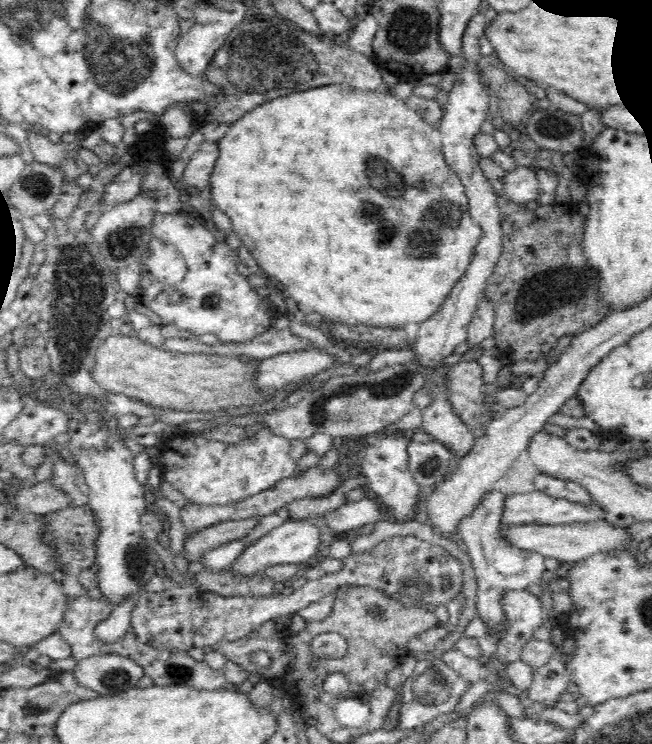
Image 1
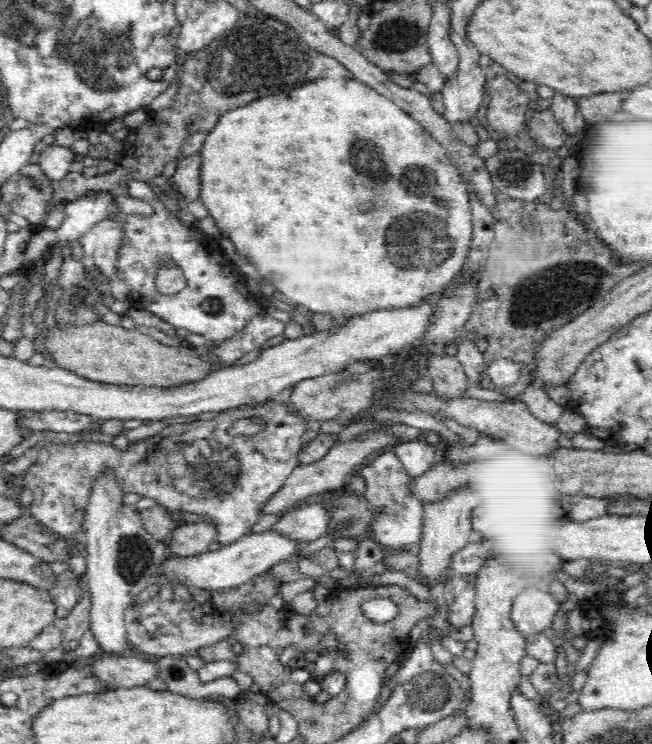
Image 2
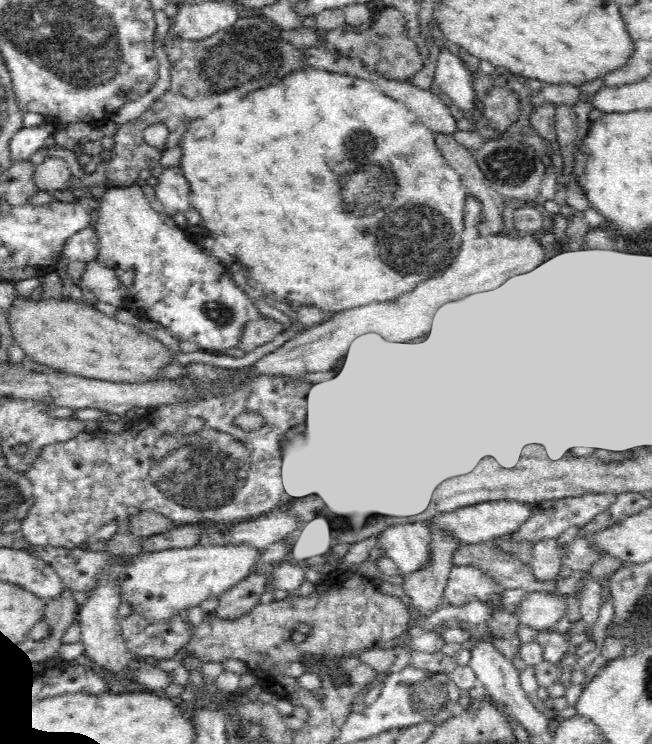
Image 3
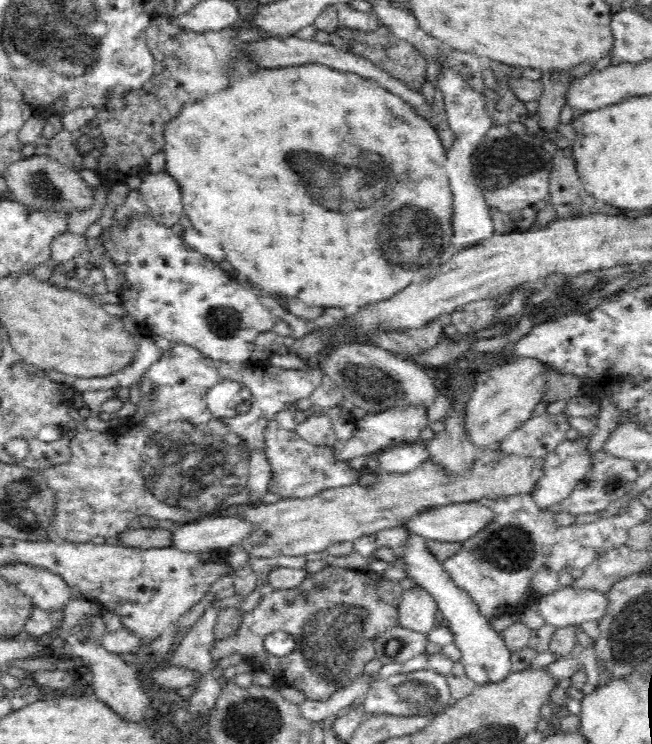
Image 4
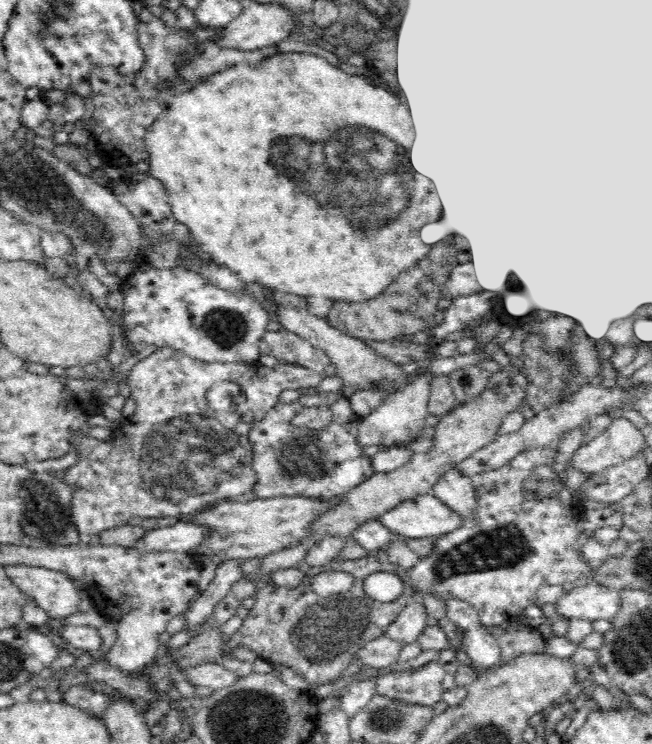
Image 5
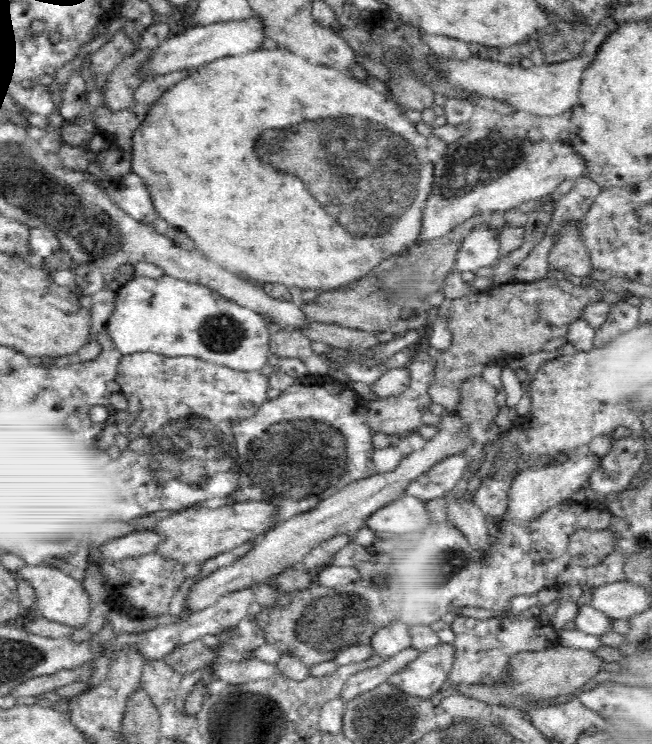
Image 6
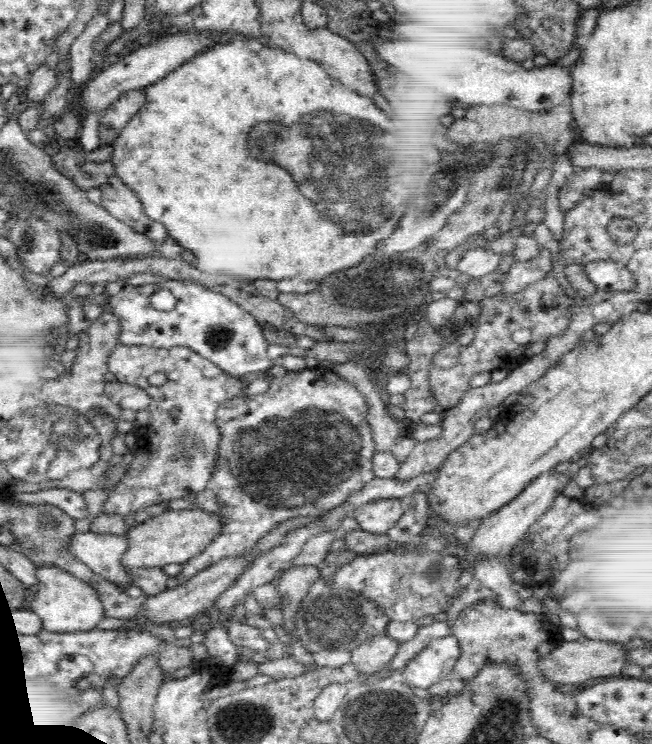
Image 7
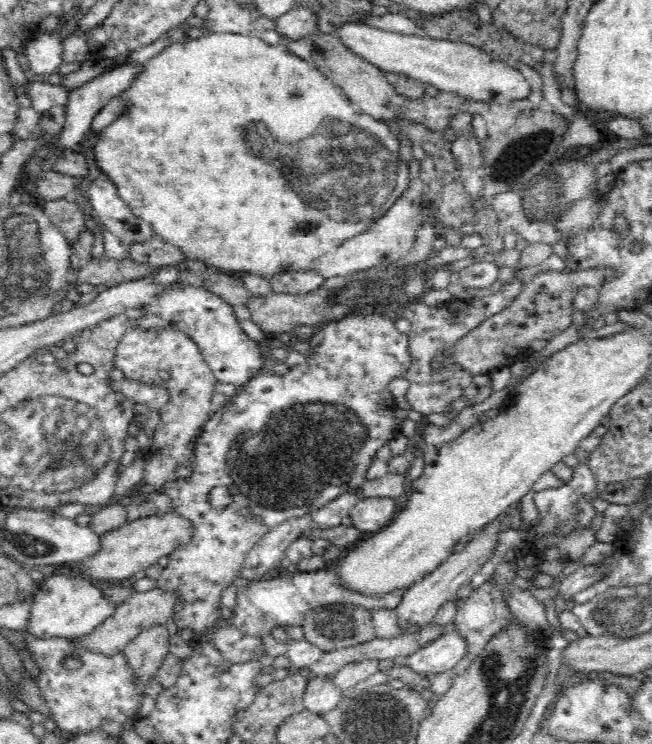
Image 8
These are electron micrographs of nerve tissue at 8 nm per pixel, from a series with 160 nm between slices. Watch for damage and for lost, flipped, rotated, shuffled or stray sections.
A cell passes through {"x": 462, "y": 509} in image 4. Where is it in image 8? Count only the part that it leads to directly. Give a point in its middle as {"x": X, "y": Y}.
{"x": 373, "y": 514}

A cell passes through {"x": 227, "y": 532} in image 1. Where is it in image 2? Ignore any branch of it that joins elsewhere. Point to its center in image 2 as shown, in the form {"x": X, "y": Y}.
{"x": 194, "y": 539}

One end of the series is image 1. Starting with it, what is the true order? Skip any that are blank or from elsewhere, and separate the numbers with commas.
1, 2, 3, 4, 5, 6, 7, 8

